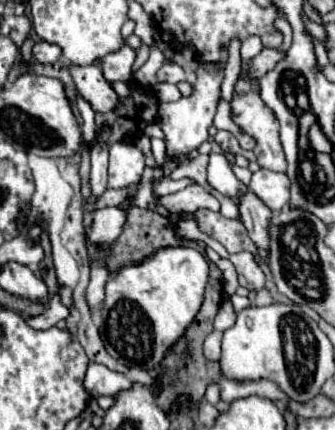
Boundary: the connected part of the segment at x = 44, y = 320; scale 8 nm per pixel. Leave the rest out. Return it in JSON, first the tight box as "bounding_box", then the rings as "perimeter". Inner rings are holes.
{"bounding_box":[26,292,68,329],"perimeter":[[[60,292],[50,299],[49,306],[44,313],[36,315],[36,317],[26,317],[26,323],[32,327],[32,329],[48,329],[48,327],[54,327],[60,319],[66,319],[68,317],[68,309],[64,307],[62,301],[60,301]]]}

